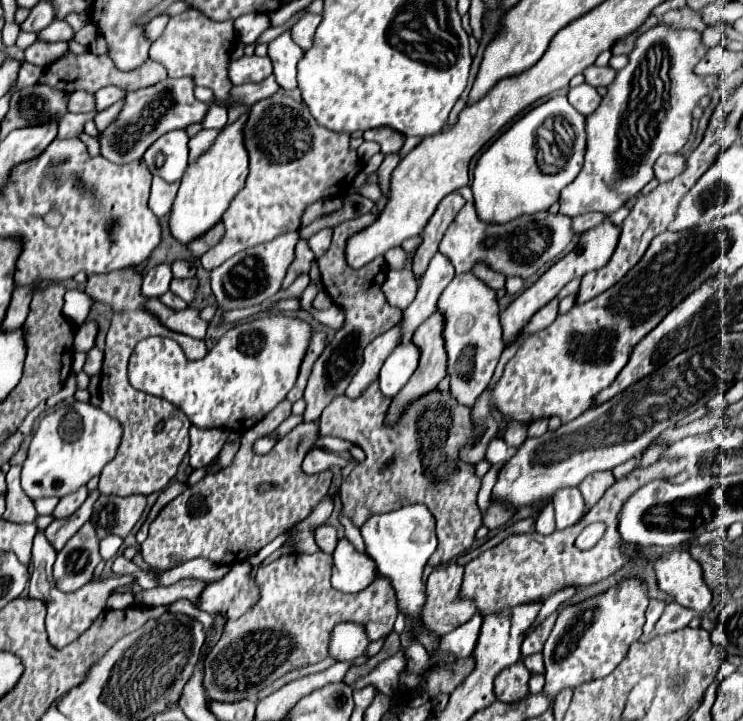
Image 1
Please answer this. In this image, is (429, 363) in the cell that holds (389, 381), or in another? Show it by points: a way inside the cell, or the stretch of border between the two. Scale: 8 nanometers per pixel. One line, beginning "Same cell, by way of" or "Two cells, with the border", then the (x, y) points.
Two cells, with the border (393, 398), (408, 383), (420, 362), (420, 348), (417, 348), (417, 345), (412, 340)

